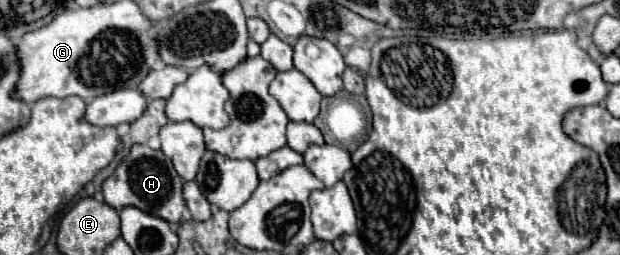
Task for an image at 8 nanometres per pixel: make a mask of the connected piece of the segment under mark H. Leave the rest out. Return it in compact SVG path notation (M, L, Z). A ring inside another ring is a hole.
M132 145L116 171L102 183L102 193L104 201L116 211L134 205L146 213L166 219L168 223L180 223L186 207L182 197L182 179L178 177L172 161L162 151L150 149L148 145Z

